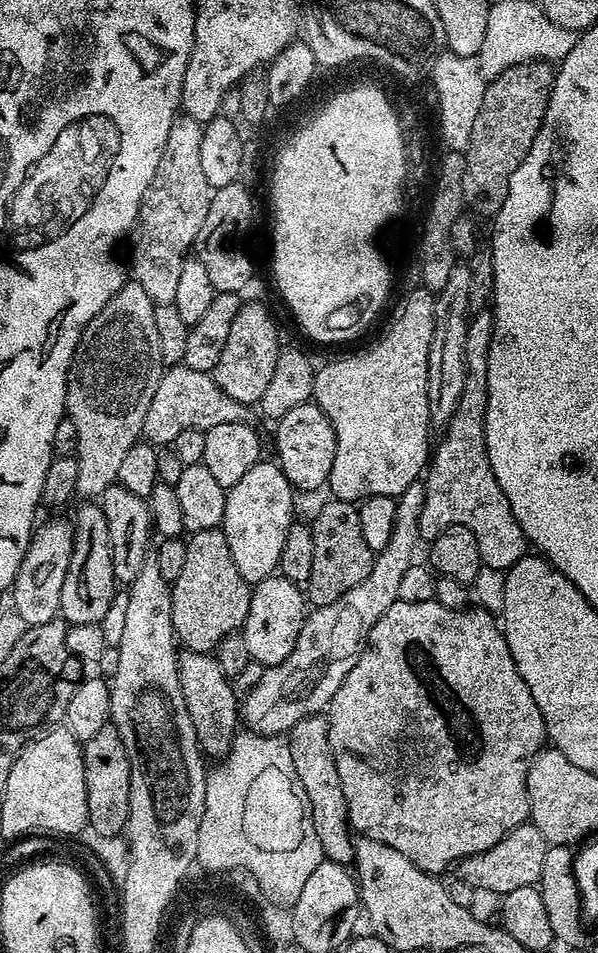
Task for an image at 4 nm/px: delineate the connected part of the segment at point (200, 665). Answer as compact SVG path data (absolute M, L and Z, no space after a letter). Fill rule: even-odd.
M184 650L179 653L178 659L178 674L182 682L182 694L186 698L186 710L190 710L190 722L194 722L201 749L205 757L223 758L231 751L232 741L238 735L238 696L236 700L233 681L224 673L222 666L218 666L215 655Z

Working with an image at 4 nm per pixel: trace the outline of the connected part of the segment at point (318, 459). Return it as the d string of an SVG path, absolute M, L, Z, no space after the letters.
M314 402L294 406L282 414L282 418L275 421L276 428L276 456L275 463L286 474L286 478L292 484L297 493L316 492L327 485L330 478L330 470L334 466L334 454L336 453L336 435L334 426L326 414Z

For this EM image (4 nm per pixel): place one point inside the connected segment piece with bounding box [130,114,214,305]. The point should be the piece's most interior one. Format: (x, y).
(171, 213)

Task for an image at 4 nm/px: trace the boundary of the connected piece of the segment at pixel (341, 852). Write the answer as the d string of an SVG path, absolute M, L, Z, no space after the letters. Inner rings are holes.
M320 714L302 718L302 722L292 727L287 741L294 770L298 770L298 782L302 782L302 790L306 790L306 802L310 802L314 830L318 830L318 842L322 842L325 857L345 866L351 865L354 833L348 823L346 794L342 794L338 766L334 766L334 754L330 750L327 719Z

